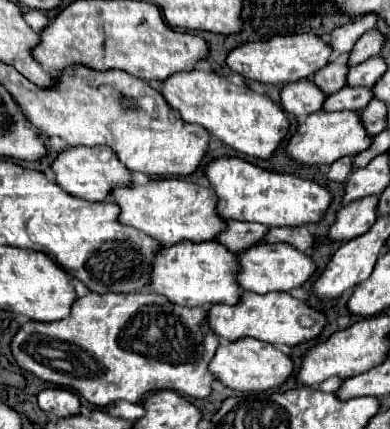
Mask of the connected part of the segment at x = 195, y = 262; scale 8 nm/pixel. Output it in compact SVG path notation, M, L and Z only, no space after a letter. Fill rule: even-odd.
M177 242L175 246L161 246L149 266L149 292L165 296L177 306L211 306L237 304L241 288L235 280L235 254L217 242Z

